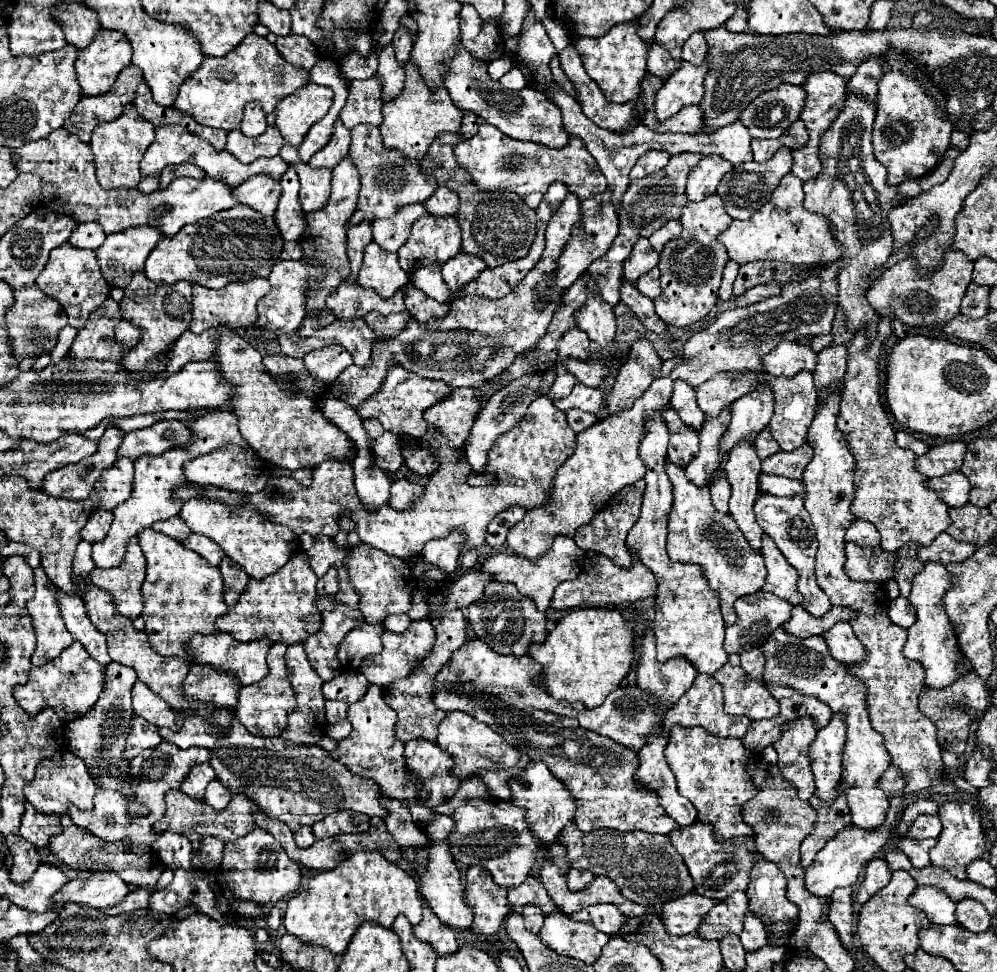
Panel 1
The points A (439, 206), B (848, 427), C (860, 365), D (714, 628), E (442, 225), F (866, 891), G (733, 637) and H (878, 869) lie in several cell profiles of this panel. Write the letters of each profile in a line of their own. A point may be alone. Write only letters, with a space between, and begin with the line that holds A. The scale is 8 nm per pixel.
A
B C
D
E
F H
G

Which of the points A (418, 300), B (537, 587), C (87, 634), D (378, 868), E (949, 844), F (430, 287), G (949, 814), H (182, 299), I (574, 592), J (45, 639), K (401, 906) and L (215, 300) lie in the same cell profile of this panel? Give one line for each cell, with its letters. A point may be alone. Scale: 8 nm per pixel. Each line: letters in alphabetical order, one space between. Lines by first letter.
A
B
C
D K
E G
F
H
I
J
L

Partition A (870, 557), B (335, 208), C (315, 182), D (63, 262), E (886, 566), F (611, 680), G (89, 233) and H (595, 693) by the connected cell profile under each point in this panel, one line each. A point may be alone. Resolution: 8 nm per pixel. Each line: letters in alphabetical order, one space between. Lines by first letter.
A E
B
C
D
F H
G

